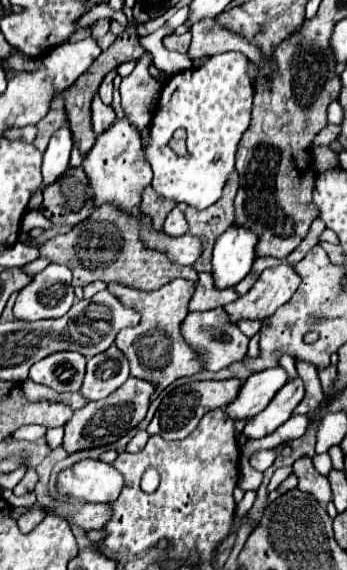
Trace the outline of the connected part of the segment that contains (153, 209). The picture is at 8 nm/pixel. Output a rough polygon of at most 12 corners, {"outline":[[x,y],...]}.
{"outline":[[151,186],[143,190],[143,214],[157,230],[175,202],[159,198]]}

